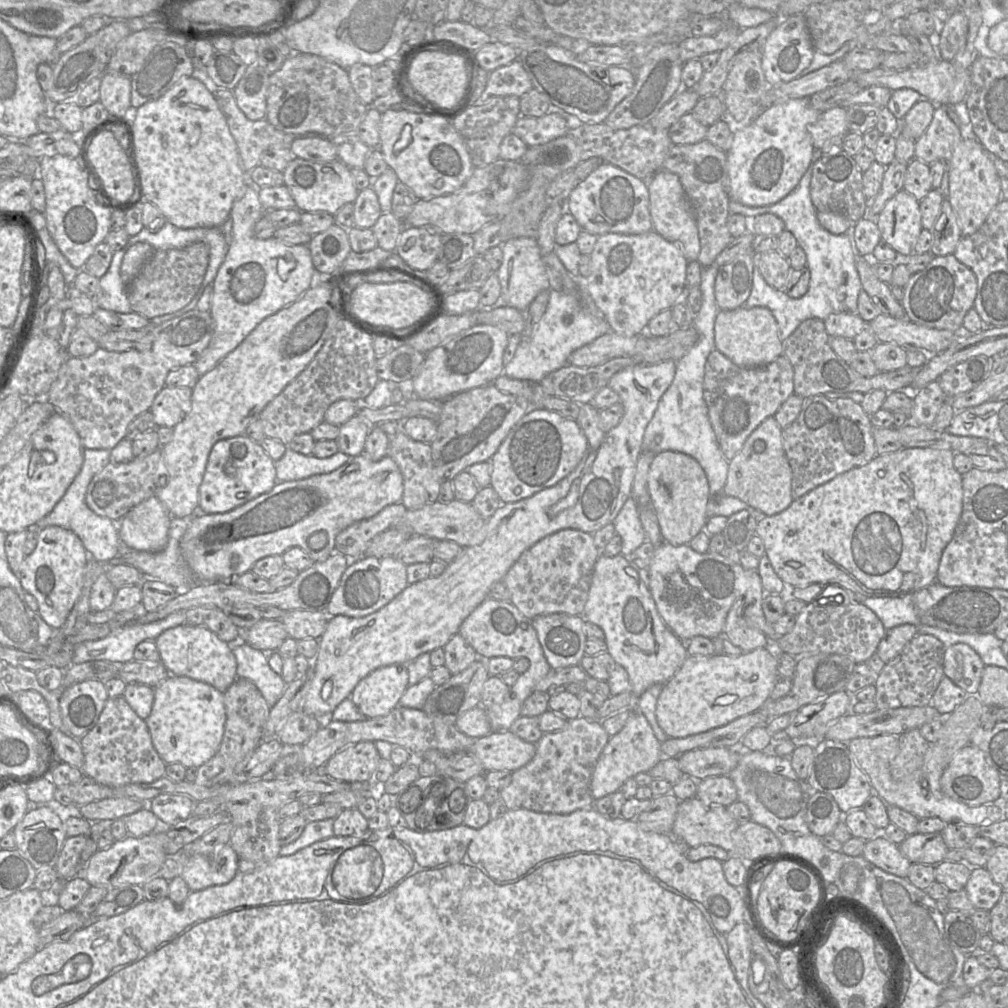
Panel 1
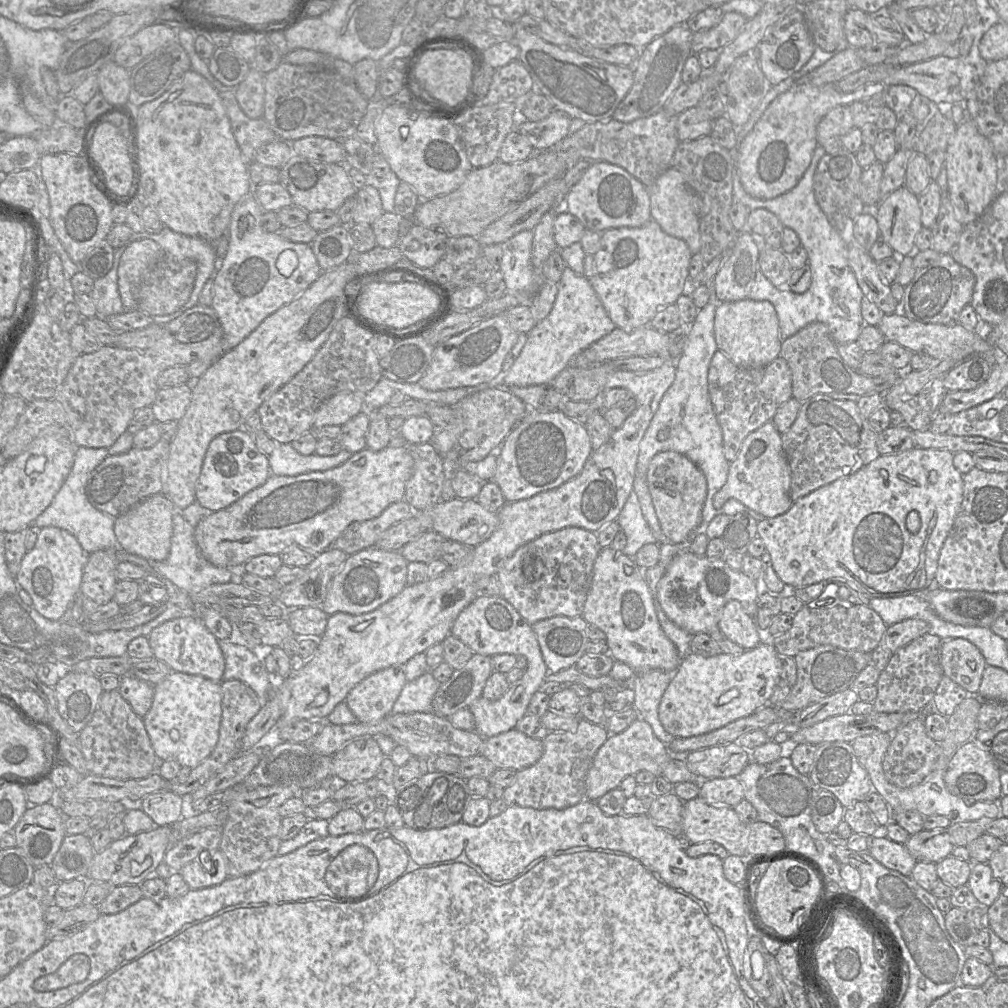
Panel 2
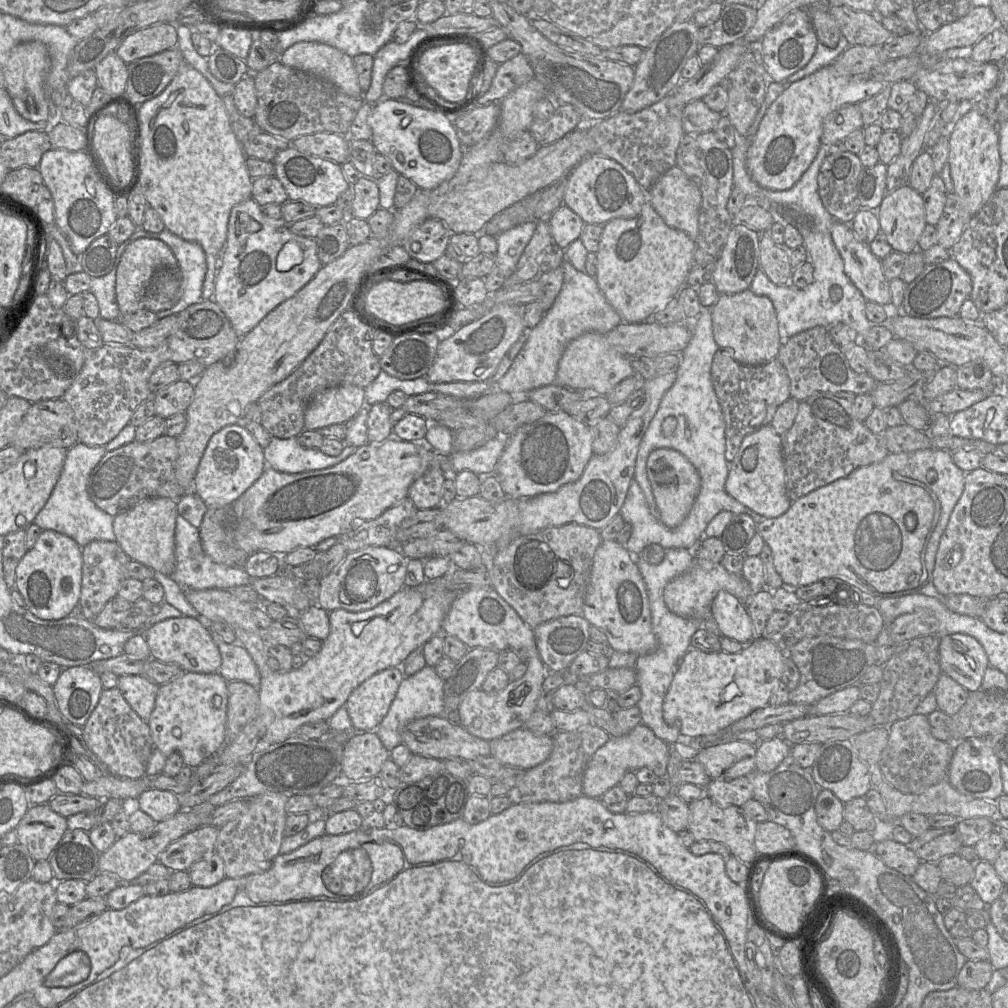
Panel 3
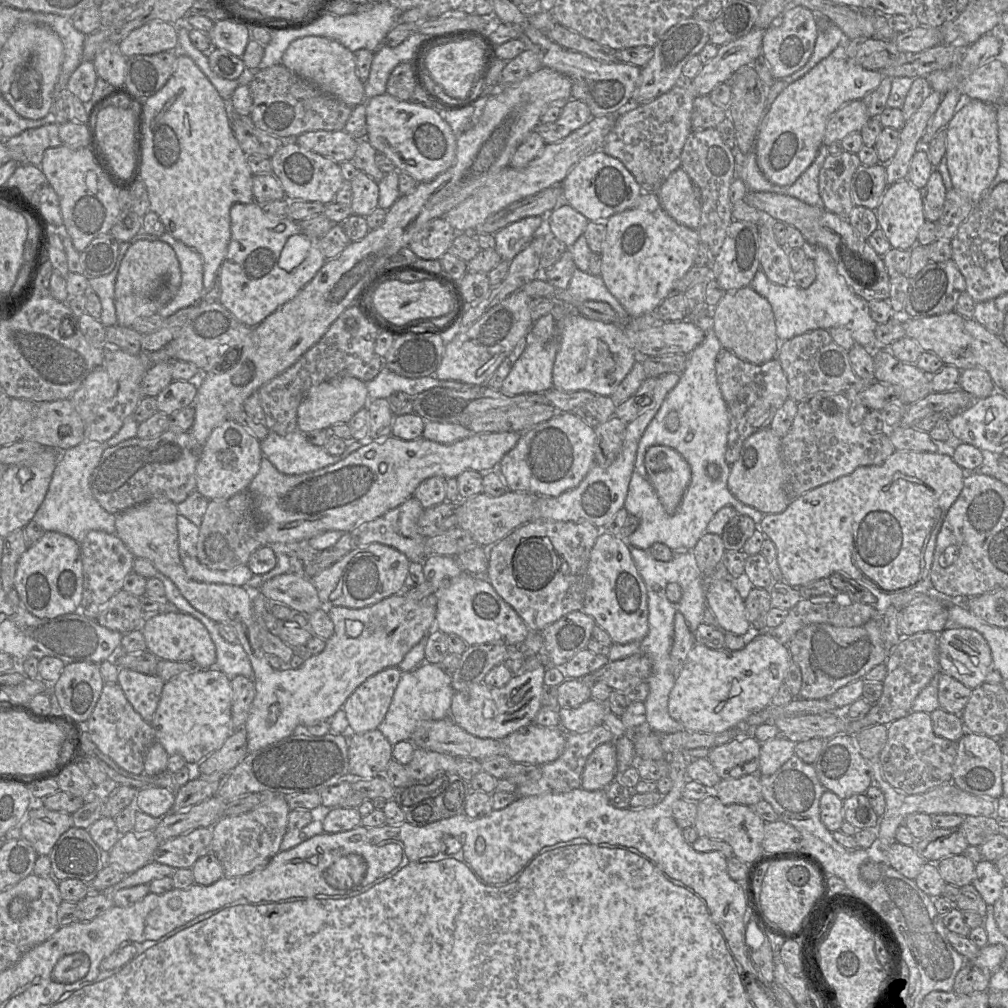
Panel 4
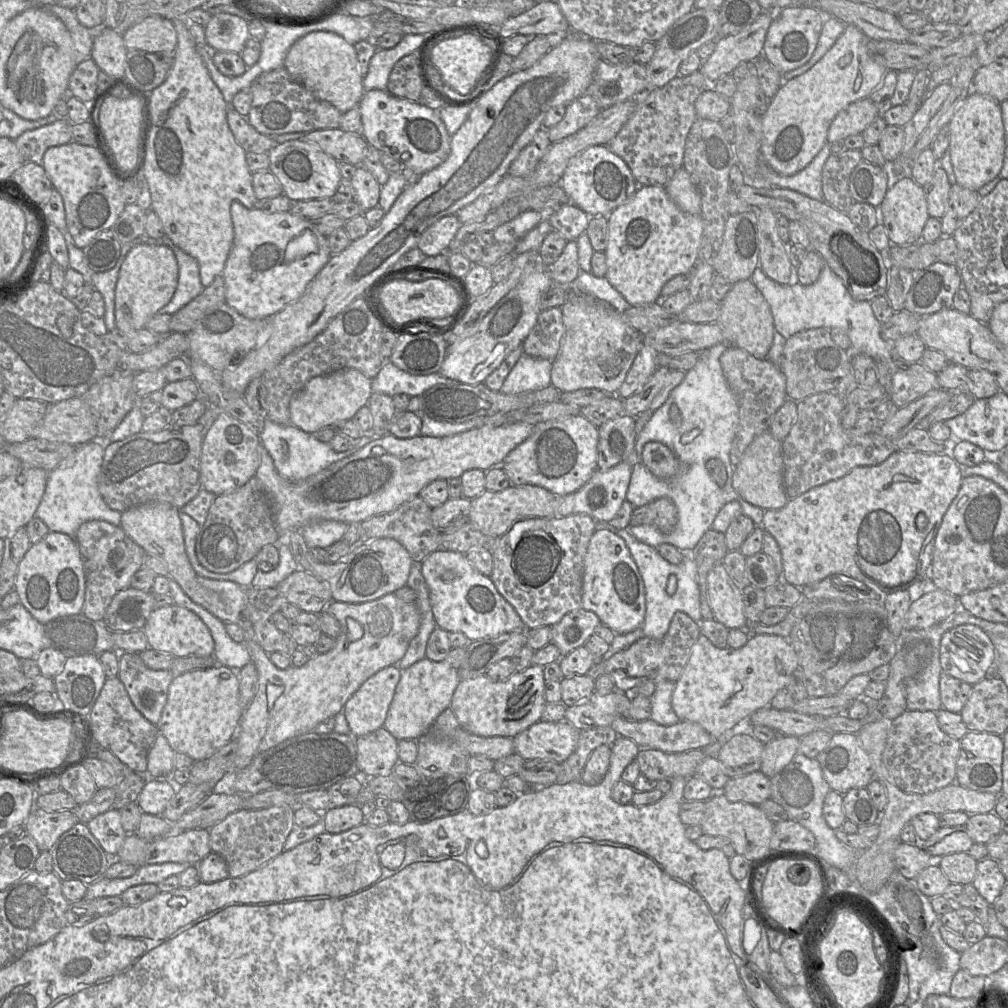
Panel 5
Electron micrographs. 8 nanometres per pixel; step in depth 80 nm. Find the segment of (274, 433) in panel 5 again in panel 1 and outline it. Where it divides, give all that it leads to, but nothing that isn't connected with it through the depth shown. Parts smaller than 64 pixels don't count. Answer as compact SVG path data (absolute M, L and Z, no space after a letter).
M286 446L284 455L274 462L278 482L294 481L314 475L330 473L344 465L350 456L342 452L317 458L313 454L303 455Z

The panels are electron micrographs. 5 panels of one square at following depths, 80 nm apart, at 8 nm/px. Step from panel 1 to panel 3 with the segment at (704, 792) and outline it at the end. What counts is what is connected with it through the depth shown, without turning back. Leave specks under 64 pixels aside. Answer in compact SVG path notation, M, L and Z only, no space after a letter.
M741 776L731 780L712 779L704 789L705 794L720 806L741 807L753 798L749 776Z

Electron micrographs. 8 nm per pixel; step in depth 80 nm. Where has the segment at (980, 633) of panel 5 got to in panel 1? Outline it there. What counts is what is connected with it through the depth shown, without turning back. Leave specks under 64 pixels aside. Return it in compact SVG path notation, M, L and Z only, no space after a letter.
M956 643L944 651L944 675L969 695L976 695L985 664L975 650L965 643Z

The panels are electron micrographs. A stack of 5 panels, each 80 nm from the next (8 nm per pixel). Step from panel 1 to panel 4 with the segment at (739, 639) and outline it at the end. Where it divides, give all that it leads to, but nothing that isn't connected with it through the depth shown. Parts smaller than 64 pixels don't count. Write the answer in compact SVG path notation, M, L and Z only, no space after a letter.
M713 580L707 586L706 602L724 630L738 636L752 633L744 600L730 581Z

